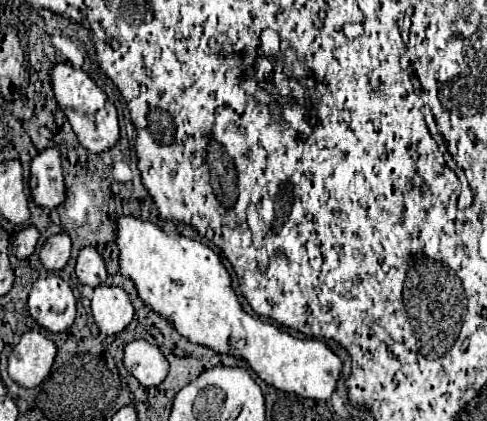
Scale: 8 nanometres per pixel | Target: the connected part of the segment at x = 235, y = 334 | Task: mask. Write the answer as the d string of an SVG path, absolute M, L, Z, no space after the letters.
M118 216L116 218L116 246L118 246L118 264L120 274L130 278L138 290L138 296L146 306L150 306L156 314L170 320L174 330L188 338L194 344L206 346L218 354L230 354L242 358L250 364L250 368L270 386L282 392L294 392L304 398L326 400L336 386L336 380L342 370L340 358L320 340L310 338L294 338L288 332L282 332L274 324L262 322L246 314L230 286L230 274L222 266L220 258L202 242L186 238L186 236L168 236L152 222L134 218L134 216Z

